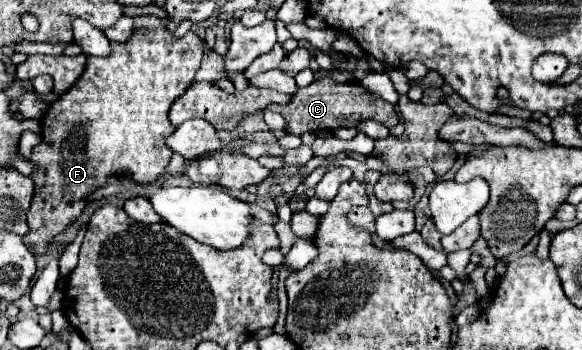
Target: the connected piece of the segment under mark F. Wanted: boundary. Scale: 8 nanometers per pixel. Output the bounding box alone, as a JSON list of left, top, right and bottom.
[22,16,202,254]

